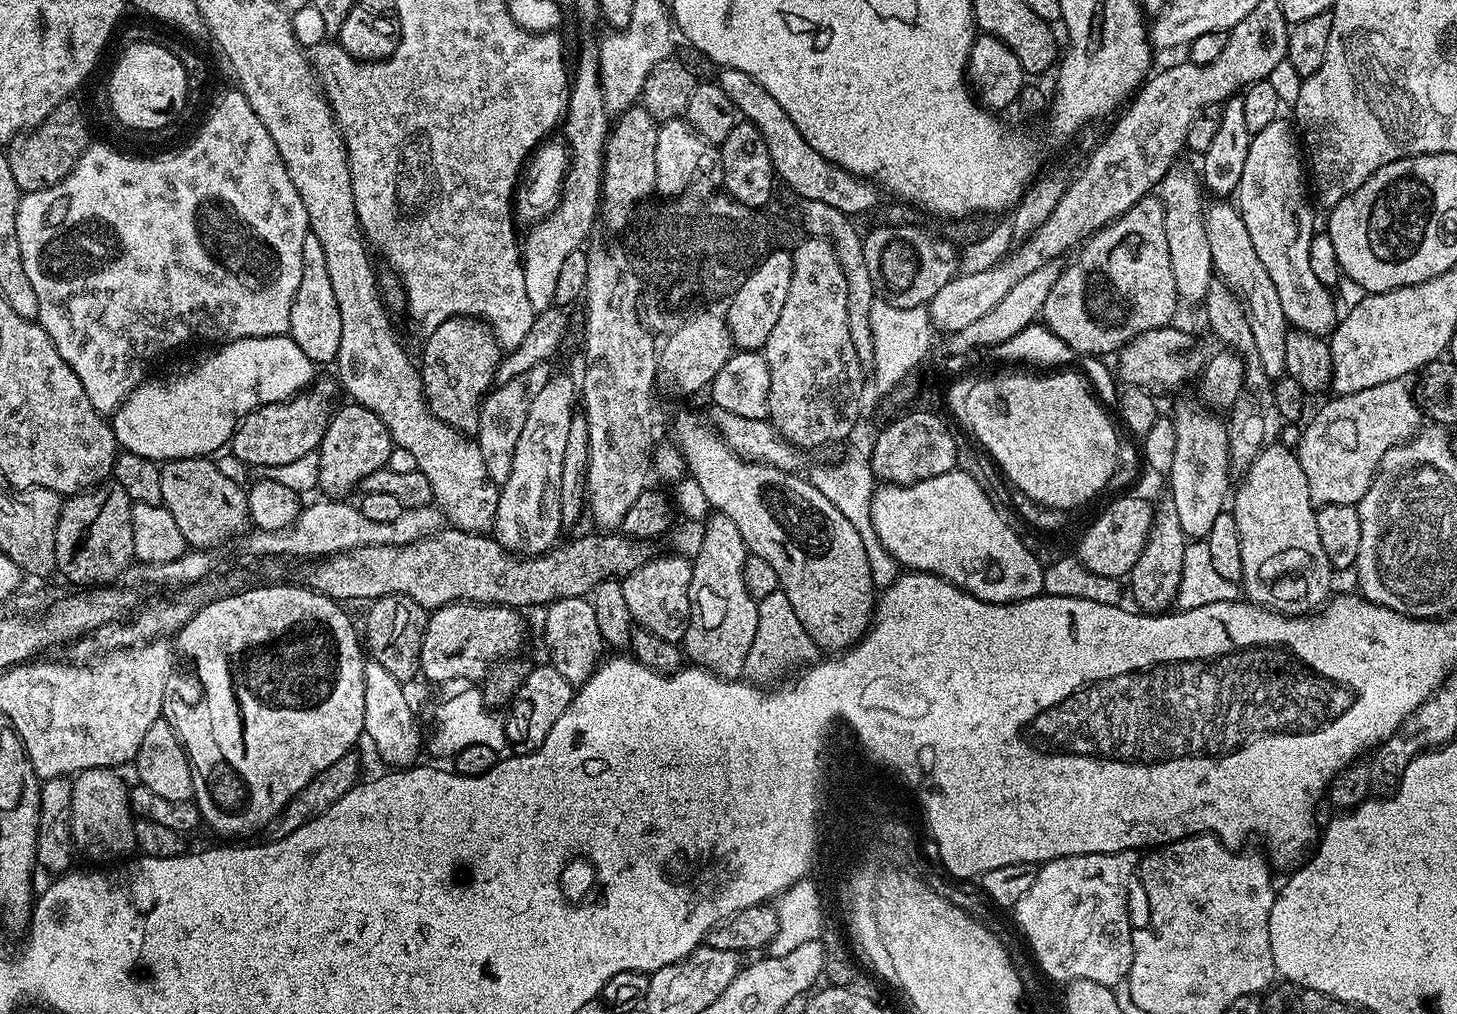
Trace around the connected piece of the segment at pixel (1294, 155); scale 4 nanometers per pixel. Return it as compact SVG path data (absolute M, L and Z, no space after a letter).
M1277 118L1270 126L1252 133L1250 150L1246 154L1246 167L1242 170L1242 182L1238 189L1238 207L1242 222L1246 222L1246 230L1250 233L1250 242L1254 242L1254 250L1258 250L1258 258L1262 258L1262 266L1266 266L1266 274L1274 281L1274 290L1278 290L1278 298L1282 301L1282 314L1286 314L1289 325L1315 336L1327 337L1336 329L1338 311L1336 300L1332 297L1333 289L1329 285L1318 282L1314 270L1310 270L1310 242L1314 235L1312 228L1312 208L1308 205L1310 188L1304 185L1306 180L1306 160L1302 155L1302 144L1298 139L1297 129L1291 119Z

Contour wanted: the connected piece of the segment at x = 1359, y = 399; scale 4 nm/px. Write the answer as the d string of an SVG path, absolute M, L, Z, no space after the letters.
M1391 380L1370 386L1370 390L1336 396L1303 425L1300 445L1295 445L1294 451L1302 470L1306 470L1306 486L1310 486L1313 504L1359 504L1370 490L1386 450L1420 431L1422 408L1413 389L1411 392L1406 385L1404 380Z

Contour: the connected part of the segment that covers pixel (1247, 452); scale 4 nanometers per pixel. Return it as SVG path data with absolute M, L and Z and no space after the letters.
M1213 279L1202 301L1202 309L1208 315L1208 328L1221 340L1225 349L1231 350L1244 360L1244 377L1242 390L1238 390L1238 398L1234 398L1232 407L1227 409L1226 423L1228 425L1228 458L1240 470L1247 469L1257 454L1268 445L1277 443L1282 427L1278 414L1278 406L1274 402L1274 380L1262 370L1262 362L1258 358L1258 350L1254 346L1254 334L1250 331L1248 313L1240 303L1240 297L1224 283Z

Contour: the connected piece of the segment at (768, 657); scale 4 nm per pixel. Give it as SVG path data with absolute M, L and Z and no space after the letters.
M777 591L768 594L758 602L757 612L756 634L750 646L750 651L746 655L743 670L743 675L749 681L768 684L783 677L786 674L784 672L788 670L790 670L789 672L795 671L796 666L801 667L817 659L817 646L806 633L806 628L802 626L798 614L794 611L794 606L791 605L784 592Z

